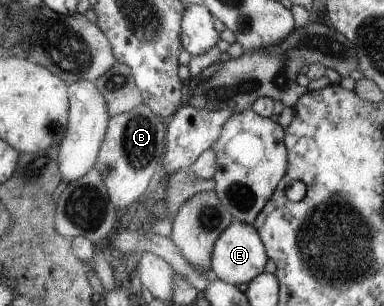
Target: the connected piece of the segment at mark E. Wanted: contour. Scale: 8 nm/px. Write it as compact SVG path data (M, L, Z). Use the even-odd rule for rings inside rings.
M233 220L229 226L219 235L211 251L210 270L213 277L225 283L238 286L239 283L247 283L256 275L261 274L263 265L268 257L265 257L265 245L261 236L251 223Z

